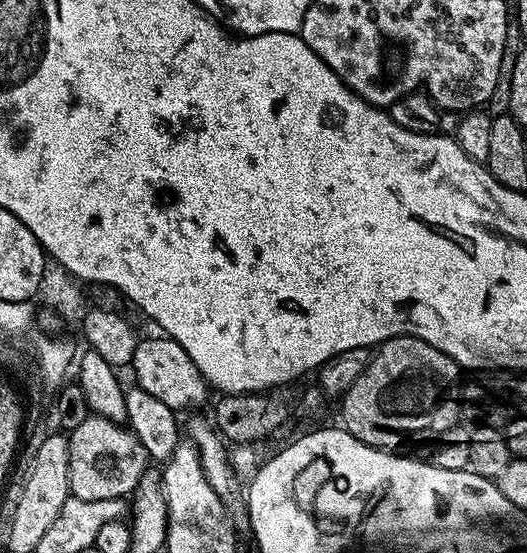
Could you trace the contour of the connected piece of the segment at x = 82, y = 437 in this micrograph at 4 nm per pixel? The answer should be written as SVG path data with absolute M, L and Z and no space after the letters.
M91 414L70 431L68 437L71 466L69 491L75 498L83 498L83 502L125 500L132 497L141 487L141 481L146 479L145 467L150 466L151 459L143 443L128 427Z

